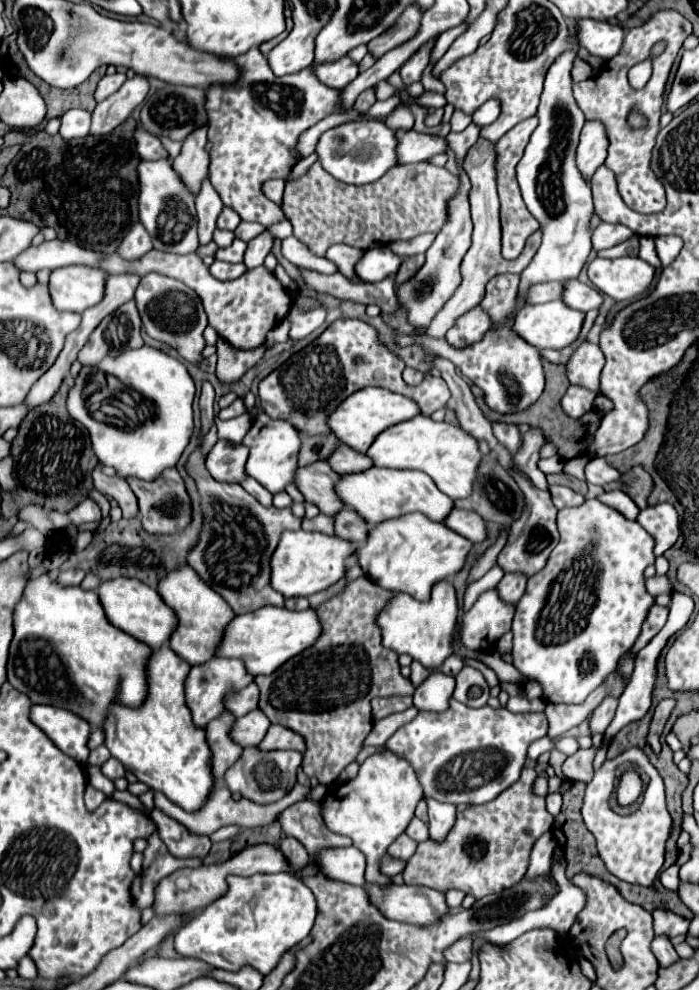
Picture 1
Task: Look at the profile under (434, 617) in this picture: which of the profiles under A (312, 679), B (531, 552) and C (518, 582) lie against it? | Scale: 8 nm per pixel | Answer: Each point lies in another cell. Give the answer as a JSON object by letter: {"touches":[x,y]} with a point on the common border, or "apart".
{"A":{"touches":[380,628]},"B":"apart","C":"apart"}

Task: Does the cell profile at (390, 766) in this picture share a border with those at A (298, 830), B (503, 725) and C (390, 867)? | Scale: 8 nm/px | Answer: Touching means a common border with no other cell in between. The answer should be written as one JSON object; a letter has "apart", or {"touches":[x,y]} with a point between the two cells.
{"A":{"touches":[328,828]},"B":{"touches":[411,767]},"C":{"touches":[380,869]}}

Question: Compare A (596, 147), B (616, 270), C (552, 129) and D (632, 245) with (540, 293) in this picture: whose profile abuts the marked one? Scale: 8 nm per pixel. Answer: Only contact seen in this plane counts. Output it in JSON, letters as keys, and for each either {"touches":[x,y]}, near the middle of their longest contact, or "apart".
{"A":"apart","B":"apart","C":{"touches":[540,283]},"D":"apart"}

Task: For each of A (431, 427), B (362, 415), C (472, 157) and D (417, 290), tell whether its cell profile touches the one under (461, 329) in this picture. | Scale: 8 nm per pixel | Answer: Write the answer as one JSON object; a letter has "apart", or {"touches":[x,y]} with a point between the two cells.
{"A":"apart","B":"apart","C":{"touches":[459,316]},"D":"apart"}

